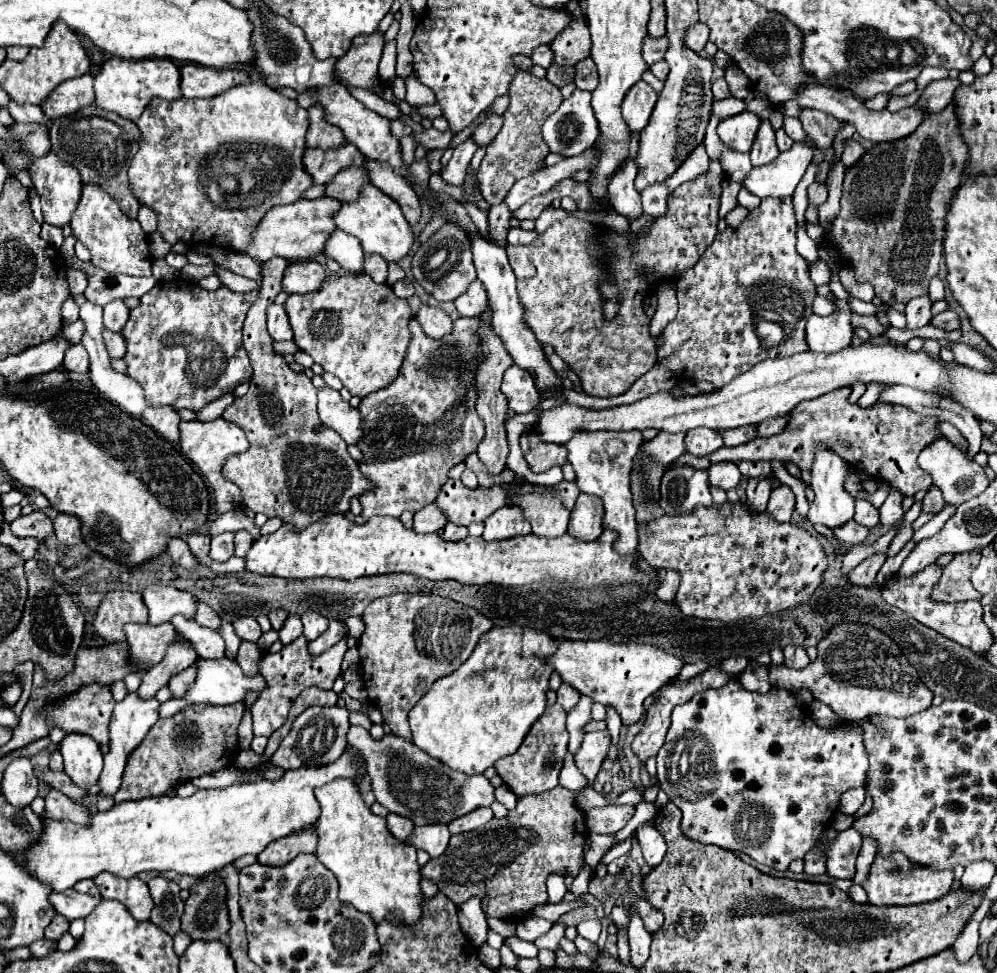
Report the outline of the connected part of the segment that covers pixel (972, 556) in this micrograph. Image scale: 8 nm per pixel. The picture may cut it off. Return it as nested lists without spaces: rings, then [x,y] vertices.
[[[980,550],[956,554],[952,562],[944,566],[942,578],[934,586],[934,600],[946,600],[946,602],[964,602],[964,600],[980,600],[980,592],[972,588],[970,574],[980,562]]]

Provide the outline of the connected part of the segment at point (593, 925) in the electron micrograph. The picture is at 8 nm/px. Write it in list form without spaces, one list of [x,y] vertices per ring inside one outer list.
[[[588,920],[588,922],[580,922],[576,926],[578,930],[578,936],[590,940],[590,942],[596,942],[598,936],[600,936],[600,920]]]

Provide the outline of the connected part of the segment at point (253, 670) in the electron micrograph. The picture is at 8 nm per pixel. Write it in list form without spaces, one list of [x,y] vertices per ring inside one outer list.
[[[242,642],[236,656],[236,662],[242,666],[246,674],[258,674],[258,660],[262,656],[262,650],[254,642]]]

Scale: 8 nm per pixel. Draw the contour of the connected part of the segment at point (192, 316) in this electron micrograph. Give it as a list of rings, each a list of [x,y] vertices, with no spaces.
[[[172,280],[158,282],[148,294],[140,298],[140,304],[130,310],[128,324],[124,326],[126,340],[126,374],[140,382],[144,388],[148,406],[172,406],[176,410],[202,410],[206,404],[218,396],[232,392],[236,386],[244,384],[252,376],[248,354],[242,346],[242,322],[246,312],[256,302],[258,290],[252,292],[234,292],[226,286],[218,290],[204,290],[196,282]]]

